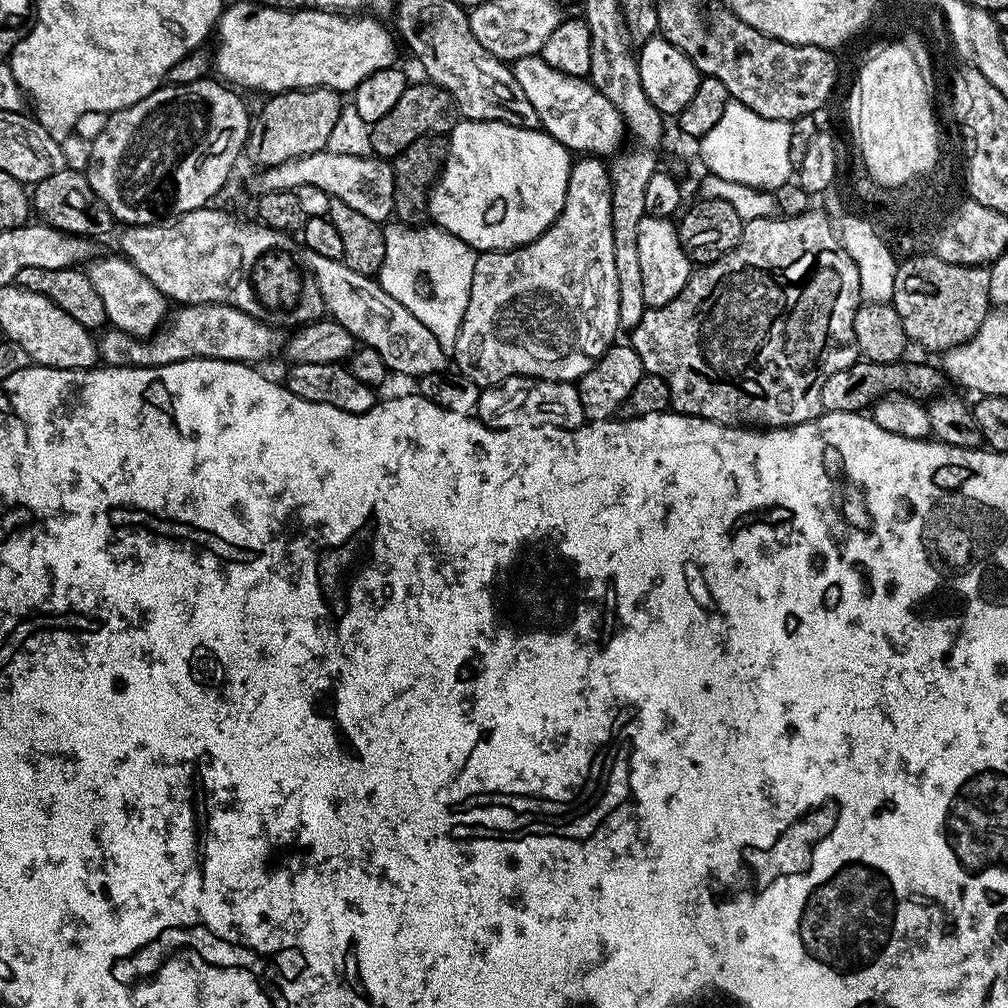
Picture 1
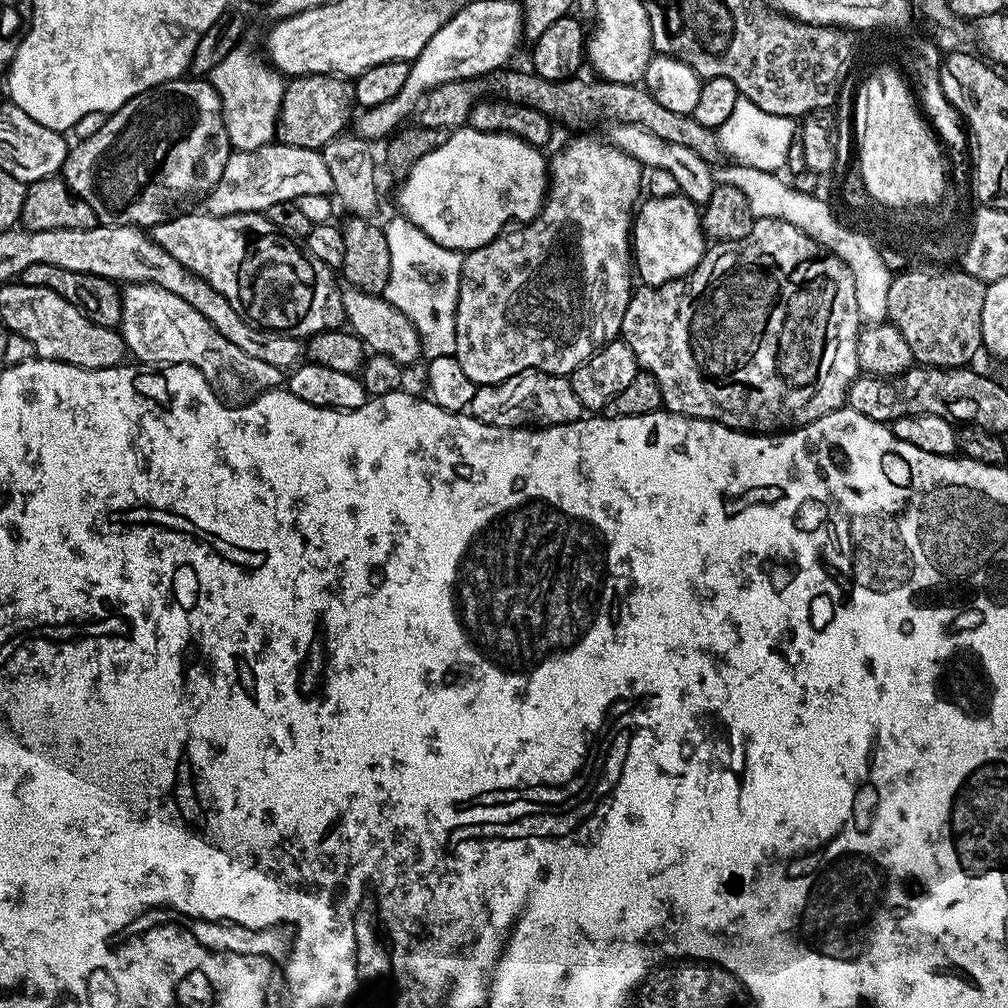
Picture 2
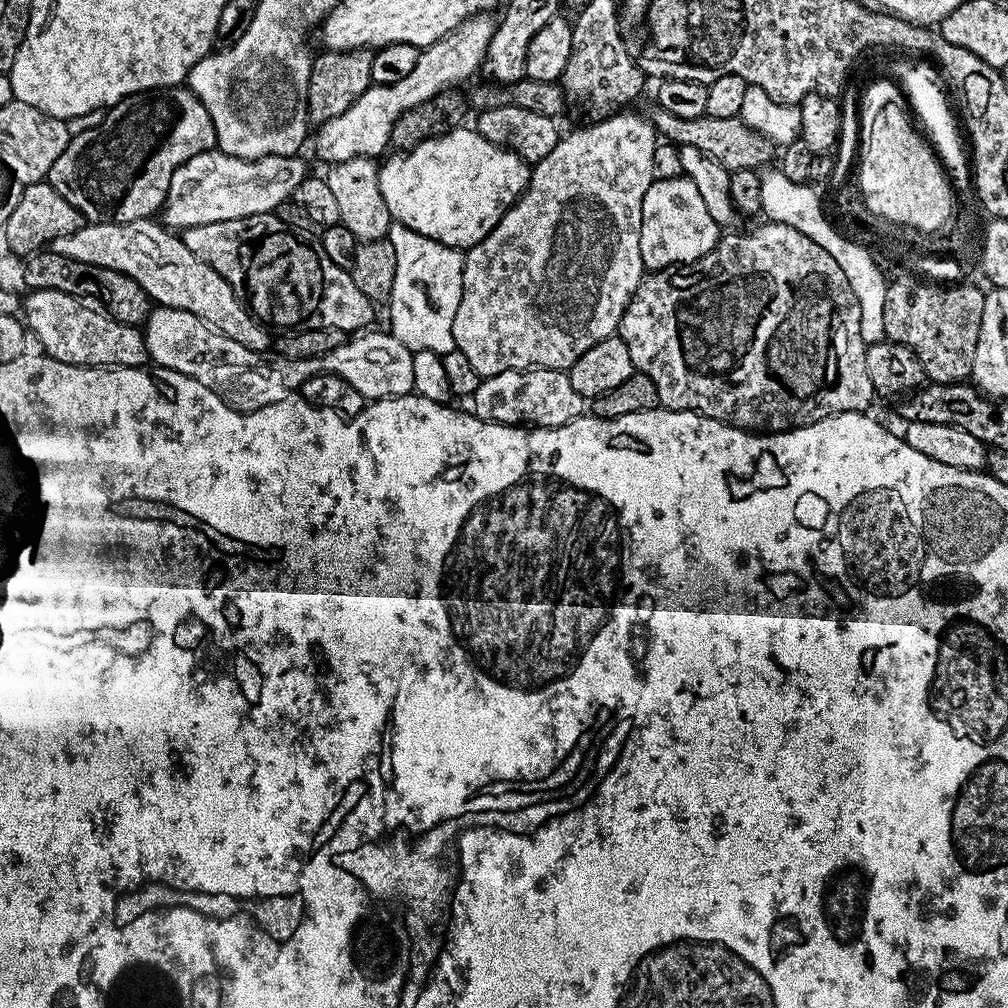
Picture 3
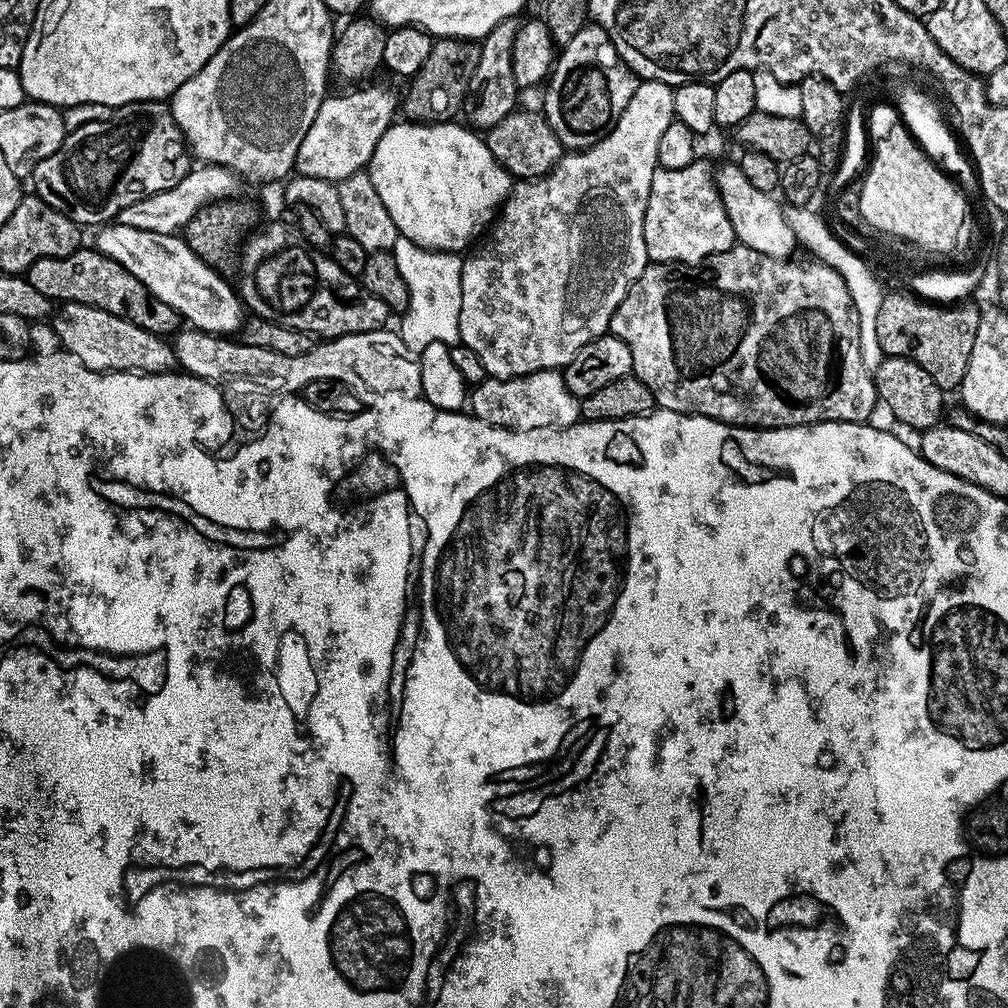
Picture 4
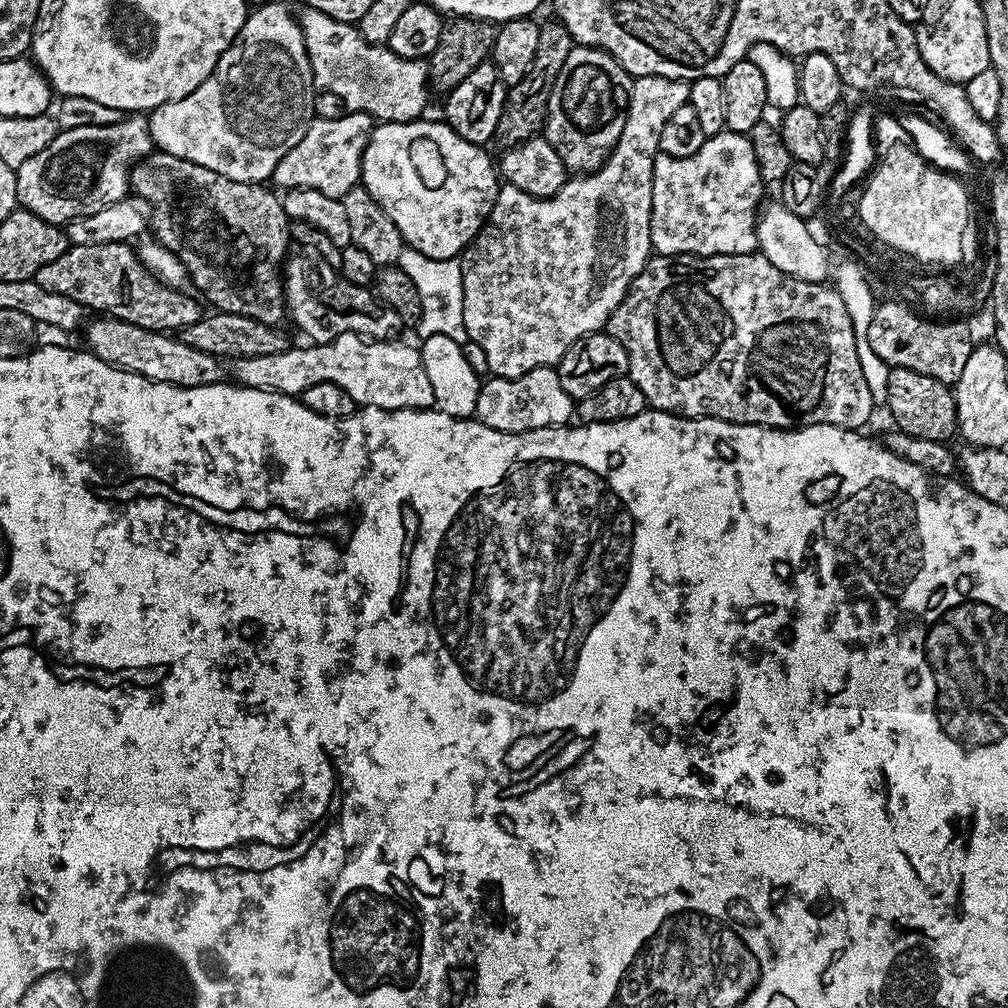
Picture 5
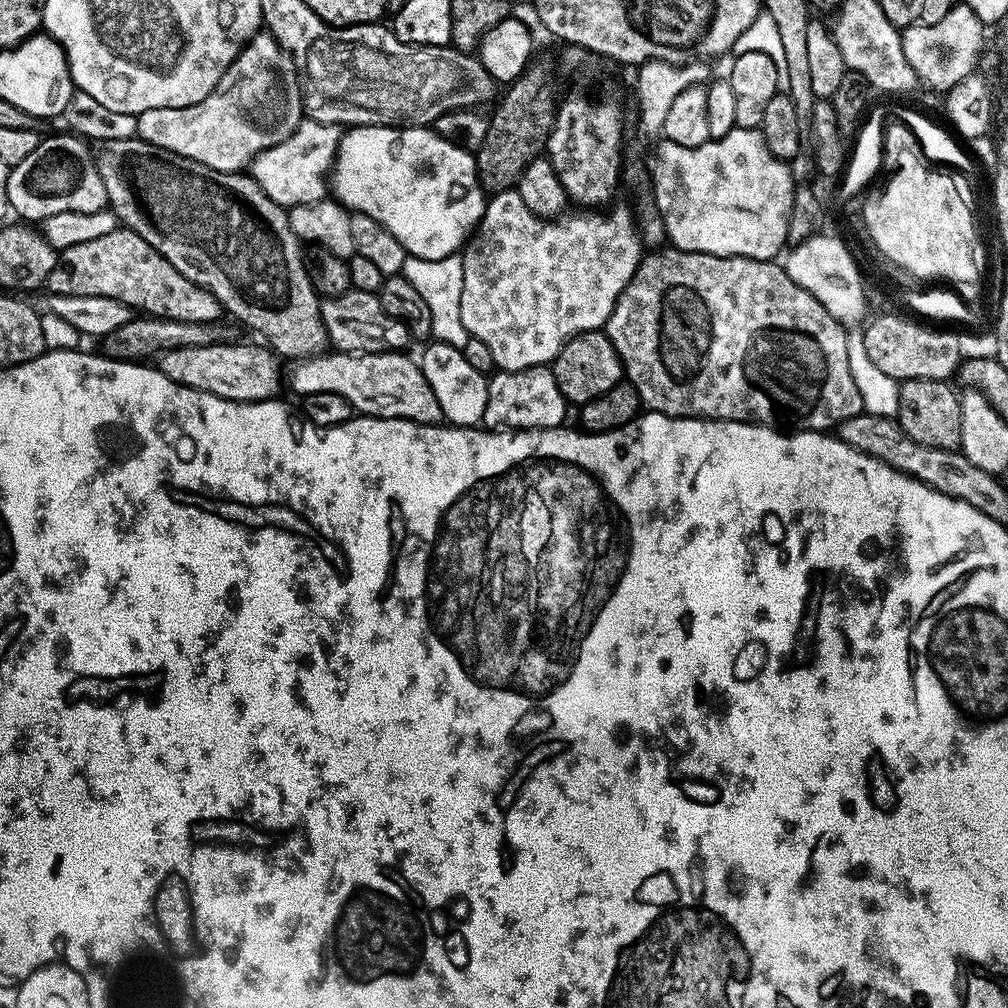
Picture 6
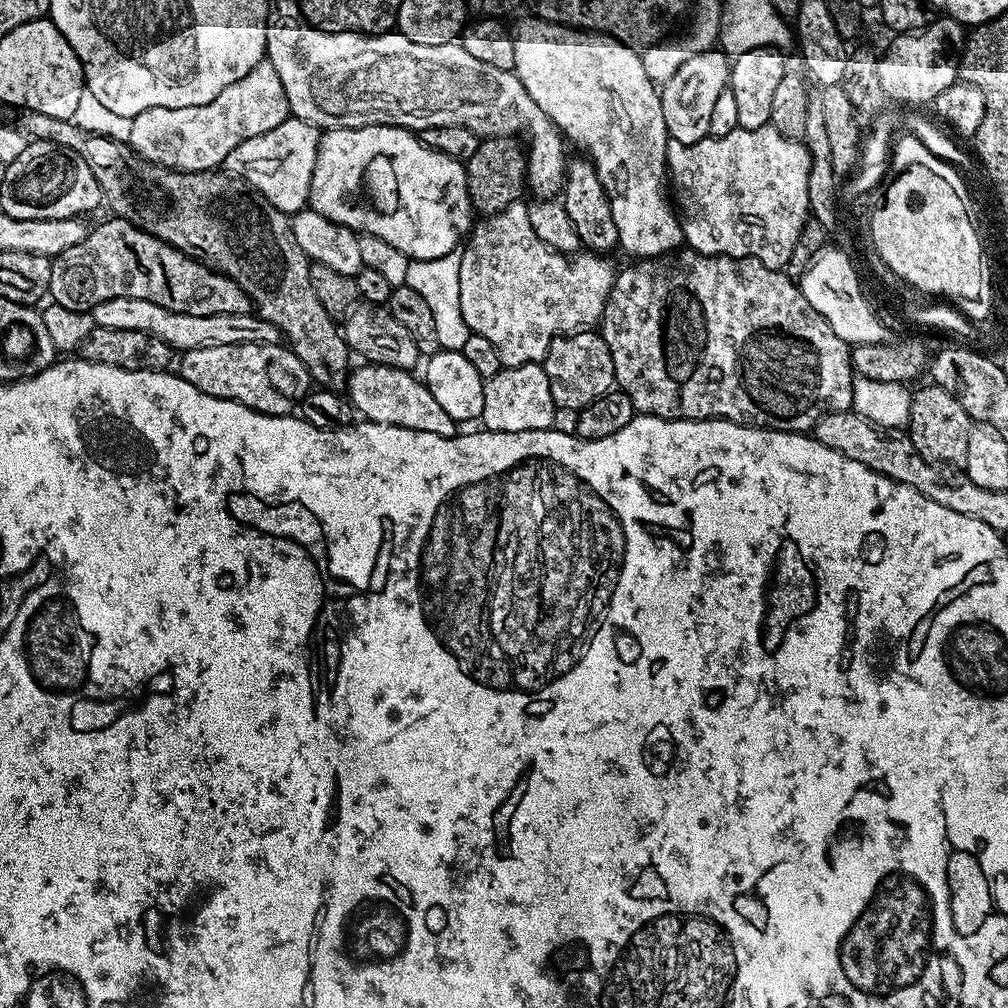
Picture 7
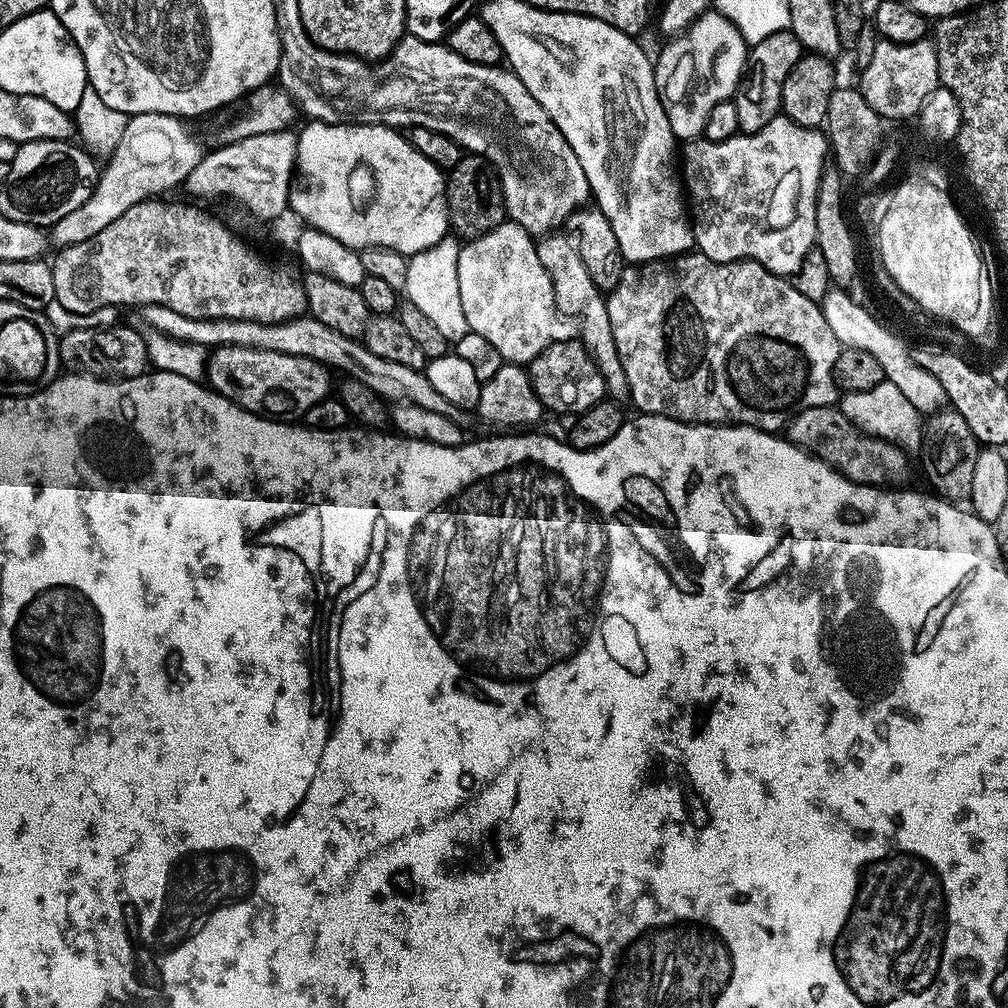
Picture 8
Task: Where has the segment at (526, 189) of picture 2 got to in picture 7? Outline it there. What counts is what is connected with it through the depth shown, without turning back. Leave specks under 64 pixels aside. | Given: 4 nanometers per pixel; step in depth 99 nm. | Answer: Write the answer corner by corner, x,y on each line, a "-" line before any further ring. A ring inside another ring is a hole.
392,124
327,129
320,137
307,207
358,234
390,242
390,246
402,250
409,261
451,257
474,224
464,164
427,148
415,131
396,128

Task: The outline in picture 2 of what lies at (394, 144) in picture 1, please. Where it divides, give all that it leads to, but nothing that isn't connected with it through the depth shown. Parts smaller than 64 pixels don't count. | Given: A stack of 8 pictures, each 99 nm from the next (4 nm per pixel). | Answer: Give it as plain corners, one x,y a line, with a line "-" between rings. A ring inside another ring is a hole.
505,66
497,72
489,72
483,78
455,80
431,88
418,102
414,120
416,124
431,128
455,130
465,127
472,107
491,94
502,100
530,106
553,122
561,120
564,124
588,124
599,116
605,116
616,124
642,126
642,130
650,130
650,134
658,134
658,138
664,139
665,142
674,142
678,146
686,146
686,150
694,150
698,158
709,162
715,161
714,158
716,154
718,155
717,133
711,128
702,126
692,115
683,116
667,106
661,106
648,93
647,88
640,84
615,84
601,79
597,79
596,84
587,84
580,79
547,80
537,76
531,70
515,72
512,66

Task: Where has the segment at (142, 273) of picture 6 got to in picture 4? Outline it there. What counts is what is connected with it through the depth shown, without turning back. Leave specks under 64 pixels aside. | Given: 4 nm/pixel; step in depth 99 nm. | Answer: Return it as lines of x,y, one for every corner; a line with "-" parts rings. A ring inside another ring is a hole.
82,246
74,254
62,258
38,258
38,262
34,262
34,266
28,268
26,278
30,286
34,286
34,290
46,294
46,298
50,301
66,304
92,304
126,322
134,322
134,326
142,326
142,330
150,330
156,336
171,337
182,324
182,317
174,310
174,306
166,306
166,302
150,294
150,290
146,290
146,286
142,286
142,282
138,282
138,278
134,278
130,270
106,258
92,246

